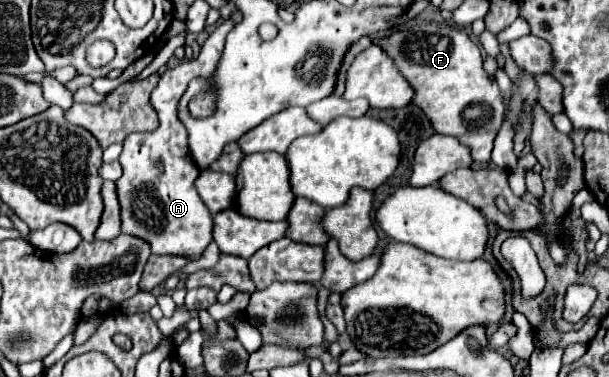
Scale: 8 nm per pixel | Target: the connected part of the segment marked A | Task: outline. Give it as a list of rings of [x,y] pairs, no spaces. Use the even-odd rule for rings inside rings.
[[[231,18],[223,20],[223,24],[209,34],[201,48],[201,54],[195,60],[179,64],[171,68],[171,74],[161,76],[159,86],[151,94],[151,104],[159,114],[159,128],[147,134],[129,134],[123,142],[123,152],[119,156],[123,176],[117,180],[123,222],[121,232],[139,236],[145,242],[149,242],[153,254],[177,254],[197,260],[201,252],[207,248],[207,244],[213,240],[211,212],[207,210],[207,206],[195,190],[199,168],[189,154],[187,130],[183,122],[179,122],[177,104],[193,78],[209,78],[213,74],[225,46],[225,36],[233,30],[233,26],[235,22]],[[159,164],[163,164],[163,168],[159,168]],[[129,186],[147,186],[149,190],[129,190]]]

